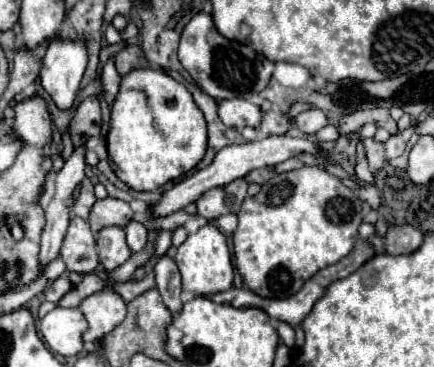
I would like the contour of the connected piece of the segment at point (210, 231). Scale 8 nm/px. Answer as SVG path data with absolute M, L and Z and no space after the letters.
M212 223L200 227L194 235L188 235L188 239L178 247L176 263L182 275L184 291L190 291L194 295L212 295L232 287L234 267L232 267L228 245L226 245L226 237Z

